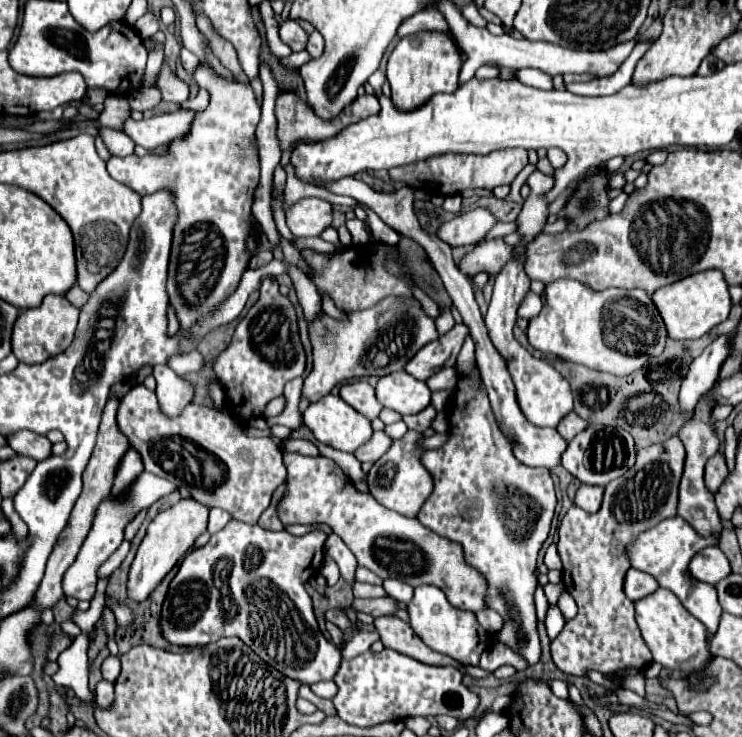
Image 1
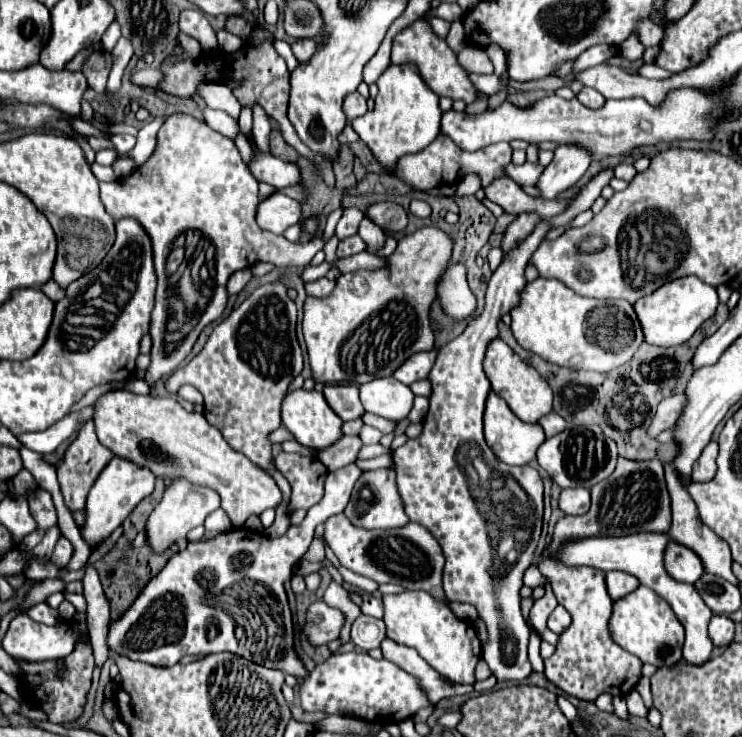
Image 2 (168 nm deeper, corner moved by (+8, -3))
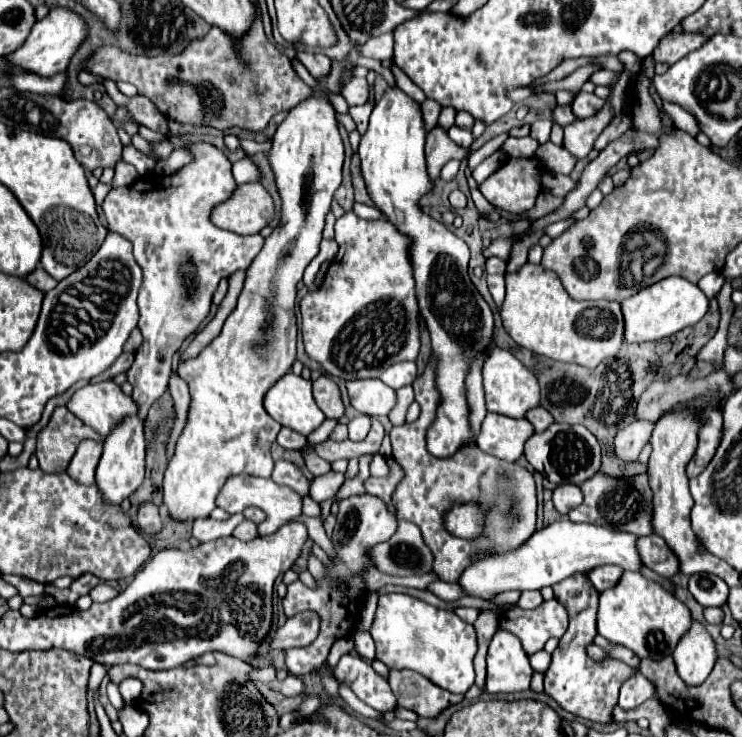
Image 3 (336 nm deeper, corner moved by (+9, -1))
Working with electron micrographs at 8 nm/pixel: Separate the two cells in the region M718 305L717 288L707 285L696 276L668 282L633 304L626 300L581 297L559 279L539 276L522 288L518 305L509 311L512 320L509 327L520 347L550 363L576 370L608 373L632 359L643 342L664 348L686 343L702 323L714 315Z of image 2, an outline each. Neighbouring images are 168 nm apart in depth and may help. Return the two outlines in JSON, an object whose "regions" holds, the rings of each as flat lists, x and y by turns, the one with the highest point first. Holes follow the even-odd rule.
{"regions":[[[536,277,527,282,519,294,519,303,509,311,510,329,518,345,550,363,597,373,608,373,626,364,637,354,643,343,641,324,638,322,633,304,626,300,602,300,581,297,562,281,555,278]],[[686,276,668,282,650,295,633,303,638,322,641,324,643,342,658,347,675,347,692,338,702,323,705,323,719,305,717,288,704,283,696,276]]]}

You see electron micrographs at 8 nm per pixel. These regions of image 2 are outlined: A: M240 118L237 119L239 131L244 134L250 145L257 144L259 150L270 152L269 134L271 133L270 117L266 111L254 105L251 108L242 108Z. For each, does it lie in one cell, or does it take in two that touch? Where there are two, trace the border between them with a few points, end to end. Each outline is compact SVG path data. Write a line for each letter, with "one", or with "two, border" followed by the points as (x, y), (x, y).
A: two, border (251, 108), (251, 132), (255, 143)

